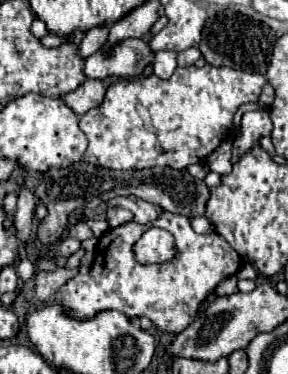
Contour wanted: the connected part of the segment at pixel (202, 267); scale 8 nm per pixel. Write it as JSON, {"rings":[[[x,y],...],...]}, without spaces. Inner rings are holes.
{"rings":[[[162,211],[154,221],[146,225],[128,221],[114,229],[108,229],[106,235],[98,239],[96,257],[90,271],[84,275],[78,273],[76,277],[68,279],[56,291],[54,301],[60,303],[64,307],[64,313],[72,319],[92,319],[100,311],[116,309],[124,313],[128,319],[148,317],[158,329],[180,333],[194,321],[198,305],[216,289],[220,281],[234,275],[238,267],[240,257],[222,235],[198,235],[192,229],[188,217]],[[150,227],[160,227],[174,235],[178,249],[176,259],[164,265],[136,263],[132,245]]]}

